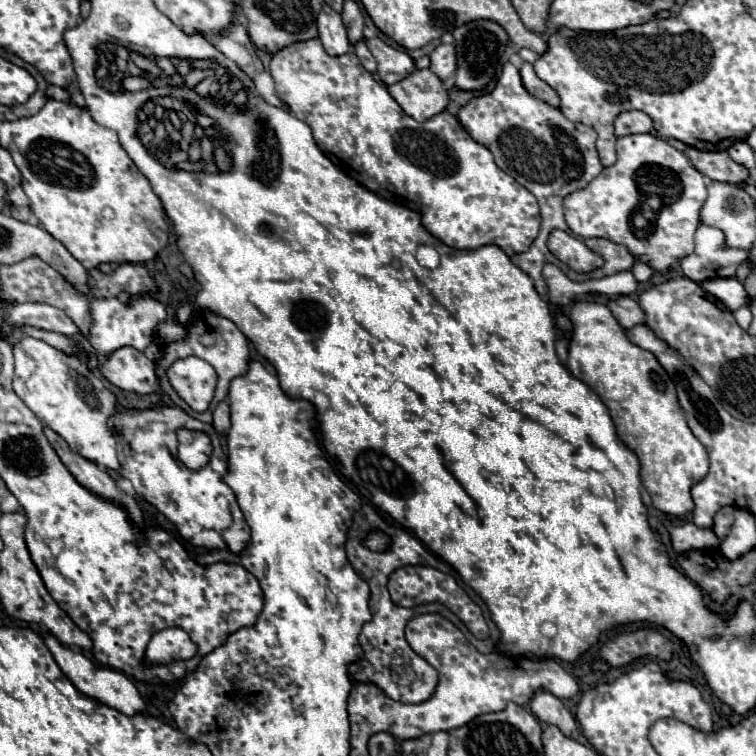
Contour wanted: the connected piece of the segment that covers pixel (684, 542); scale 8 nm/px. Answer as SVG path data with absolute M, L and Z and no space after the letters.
M686 523L682 527L674 527L670 535L672 535L672 547L674 547L676 553L718 547L718 543L720 543L712 529L700 529L694 523Z

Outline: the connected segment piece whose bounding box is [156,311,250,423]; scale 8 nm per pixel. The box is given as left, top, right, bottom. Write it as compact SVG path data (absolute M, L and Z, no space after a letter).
M200 311L200 313L196 315L196 319L188 325L188 337L186 337L184 341L168 343L162 351L164 351L164 359L158 361L158 365L156 365L156 373L158 373L158 377L160 377L160 390L167 394L174 404L181 408L183 408L182 399L173 390L166 375L166 369L172 365L172 361L194 355L194 357L202 357L204 361L208 361L208 363L216 369L216 373L218 373L218 387L216 387L216 395L214 395L212 407L210 407L206 413L188 412L190 416L203 423L212 423L212 411L216 409L216 405L218 405L222 399L226 399L230 381L232 381L234 377L240 377L240 375L244 375L244 373L248 371L248 357L250 357L248 339L244 337L244 333L242 333L230 319L212 315L212 313L208 313L208 311Z

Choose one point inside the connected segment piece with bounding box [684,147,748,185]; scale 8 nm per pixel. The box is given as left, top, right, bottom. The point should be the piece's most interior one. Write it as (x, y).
(718, 166)

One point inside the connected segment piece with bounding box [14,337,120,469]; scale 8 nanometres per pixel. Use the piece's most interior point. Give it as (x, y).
(59, 389)

